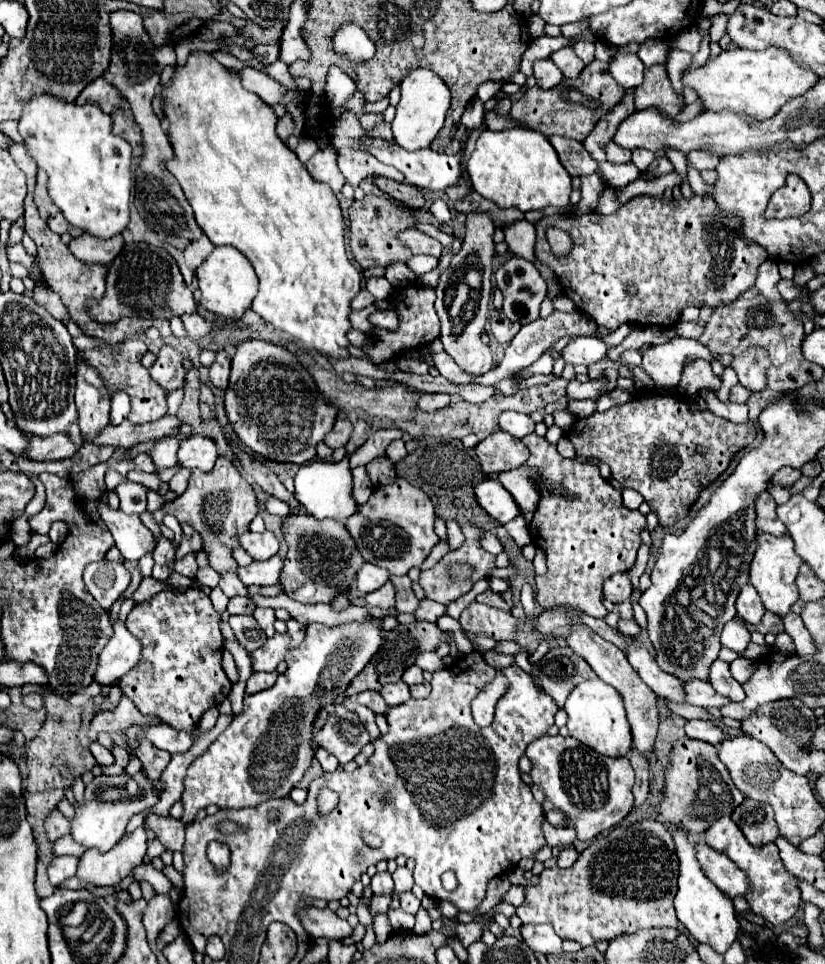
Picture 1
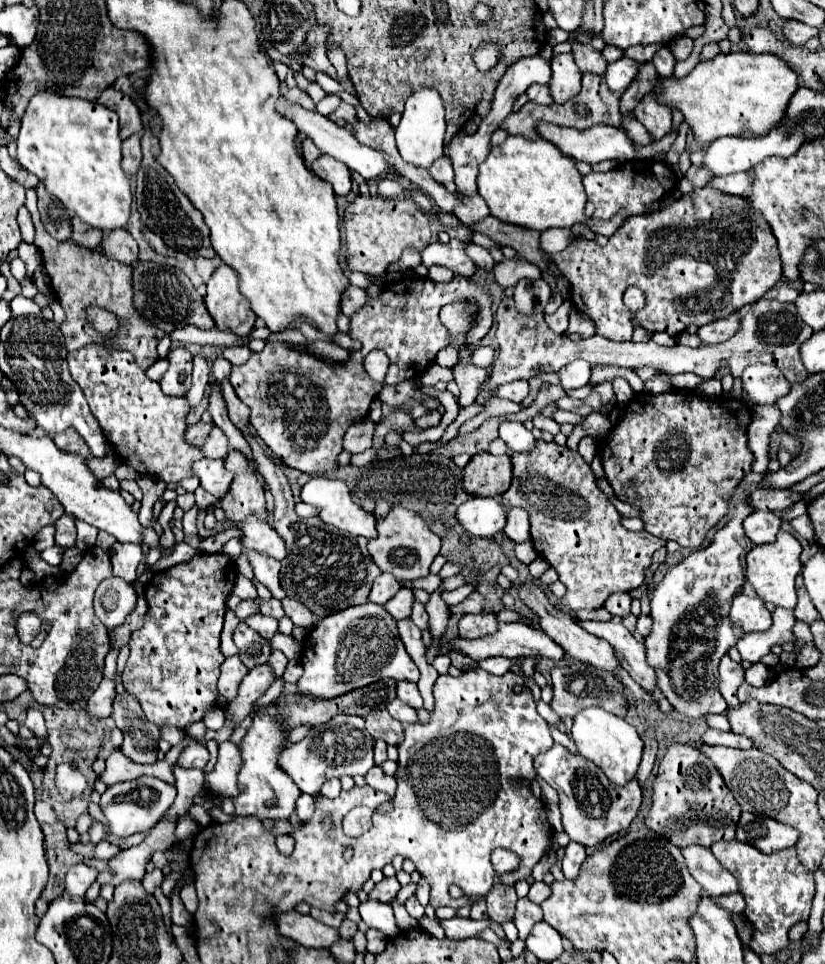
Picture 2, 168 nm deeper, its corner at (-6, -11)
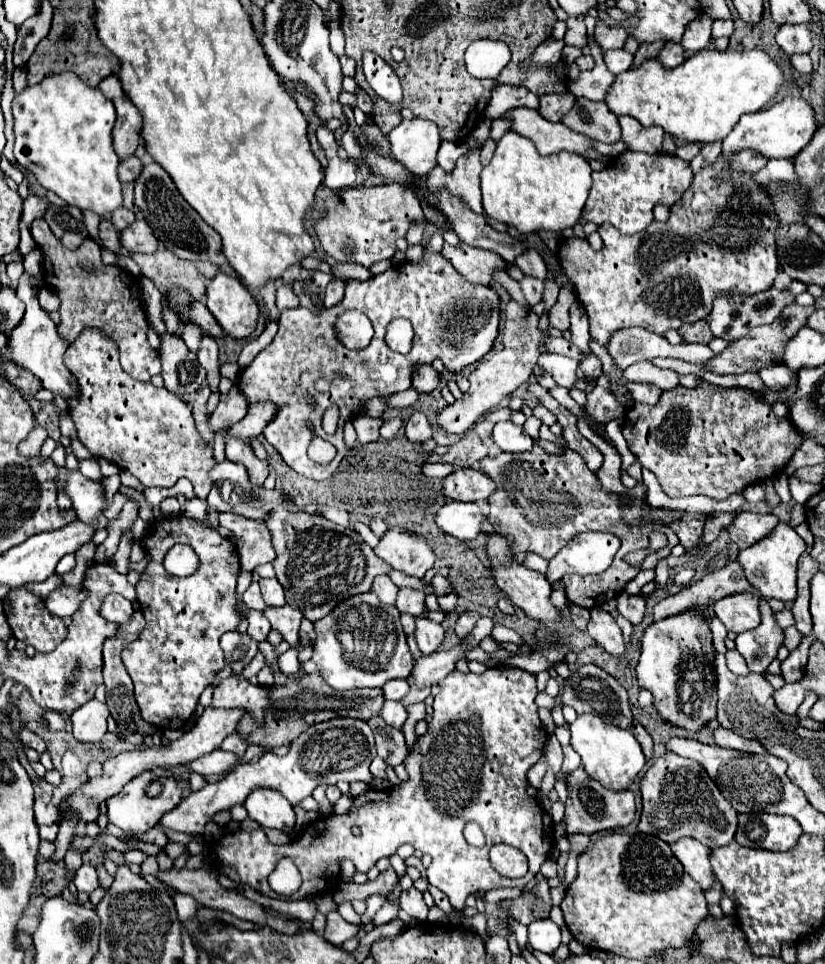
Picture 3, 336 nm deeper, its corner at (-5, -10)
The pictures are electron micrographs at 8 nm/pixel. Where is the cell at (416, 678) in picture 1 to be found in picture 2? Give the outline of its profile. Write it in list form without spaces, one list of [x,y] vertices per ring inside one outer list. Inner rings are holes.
[[[398,681],[398,683],[396,683],[396,697],[398,697],[400,701],[404,701],[406,705],[414,707],[414,709],[422,709],[422,697],[420,697],[420,691],[418,691],[416,683]]]

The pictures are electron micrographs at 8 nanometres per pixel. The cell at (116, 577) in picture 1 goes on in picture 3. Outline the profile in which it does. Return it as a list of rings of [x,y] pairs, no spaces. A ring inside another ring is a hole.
[[[109,594],[103,600],[103,608],[101,614],[105,620],[115,622],[115,624],[123,624],[127,622],[127,618],[131,618],[133,614],[133,604],[129,600],[125,600],[121,594]]]

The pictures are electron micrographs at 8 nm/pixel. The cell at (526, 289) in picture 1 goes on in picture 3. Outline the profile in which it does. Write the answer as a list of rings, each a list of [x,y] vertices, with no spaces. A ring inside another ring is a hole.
[[[525,276],[521,282],[521,292],[527,300],[529,306],[535,306],[543,300],[543,290],[545,290],[545,284],[539,280],[539,278],[533,278],[533,276]]]

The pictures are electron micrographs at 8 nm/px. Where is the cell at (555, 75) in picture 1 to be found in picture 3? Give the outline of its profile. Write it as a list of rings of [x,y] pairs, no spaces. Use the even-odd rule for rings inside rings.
[[[497,86],[495,94],[487,106],[487,116],[499,118],[505,112],[517,108],[517,106],[525,106],[525,108],[539,108],[539,96],[533,94],[531,90],[527,90],[525,86]]]

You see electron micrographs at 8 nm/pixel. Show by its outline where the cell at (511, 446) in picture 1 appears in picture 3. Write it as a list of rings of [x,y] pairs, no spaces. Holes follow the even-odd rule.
[[[457,468],[443,480],[443,494],[451,500],[475,502],[487,500],[495,492],[497,484],[483,472],[473,468]]]

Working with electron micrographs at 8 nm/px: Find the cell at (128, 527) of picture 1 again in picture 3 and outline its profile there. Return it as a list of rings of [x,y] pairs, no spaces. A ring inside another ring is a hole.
[[[59,468],[59,474],[55,478],[55,484],[59,490],[63,490],[77,512],[77,518],[85,524],[97,522],[95,530],[103,530],[107,526],[107,518],[103,514],[103,506],[109,504],[105,486],[101,482],[85,478],[79,470]]]

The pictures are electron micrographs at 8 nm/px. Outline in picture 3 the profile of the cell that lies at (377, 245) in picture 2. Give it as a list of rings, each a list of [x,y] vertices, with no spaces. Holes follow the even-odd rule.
[[[397,182],[339,190],[325,200],[325,206],[327,218],[315,226],[323,250],[337,262],[357,262],[365,268],[393,258],[397,252],[395,242],[405,238],[407,230],[415,224],[421,224],[425,218],[413,190]]]

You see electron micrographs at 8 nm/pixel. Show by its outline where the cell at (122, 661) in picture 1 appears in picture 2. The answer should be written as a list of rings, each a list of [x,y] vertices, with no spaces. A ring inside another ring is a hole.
[[[104,679],[98,689],[92,693],[88,699],[88,715],[90,719],[102,719],[112,715],[112,701],[114,701],[116,689],[114,689],[114,679]]]

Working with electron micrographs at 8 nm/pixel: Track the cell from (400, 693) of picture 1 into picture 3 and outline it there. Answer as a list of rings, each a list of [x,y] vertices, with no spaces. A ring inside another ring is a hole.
[[[385,700],[379,716],[393,728],[403,728],[405,720],[407,720],[407,708],[401,702],[395,700]]]

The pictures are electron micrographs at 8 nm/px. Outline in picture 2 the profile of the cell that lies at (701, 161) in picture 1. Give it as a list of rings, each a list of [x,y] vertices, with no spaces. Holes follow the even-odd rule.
[[[780,123],[768,133],[768,135],[734,135],[734,137],[722,137],[716,139],[706,153],[706,161],[704,167],[708,167],[714,175],[722,177],[722,175],[732,175],[738,171],[748,171],[752,169],[756,163],[762,163],[766,157],[772,155],[782,155],[782,157],[790,157],[798,151],[798,147],[804,145],[804,139],[800,139],[800,135],[784,135],[784,131],[780,131]]]

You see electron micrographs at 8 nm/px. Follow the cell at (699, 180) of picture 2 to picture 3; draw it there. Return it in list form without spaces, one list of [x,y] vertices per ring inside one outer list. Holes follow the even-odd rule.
[[[743,150],[739,154],[735,154],[733,160],[729,160],[729,168],[731,170],[739,170],[739,172],[757,172],[765,166],[765,158],[759,156],[753,150]]]

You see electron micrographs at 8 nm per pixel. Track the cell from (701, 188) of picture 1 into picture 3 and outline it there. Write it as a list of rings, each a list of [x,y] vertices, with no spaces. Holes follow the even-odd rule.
[[[713,142],[713,144],[703,144],[701,146],[701,152],[699,152],[707,164],[715,164],[717,158],[721,156],[721,144],[719,142]]]

